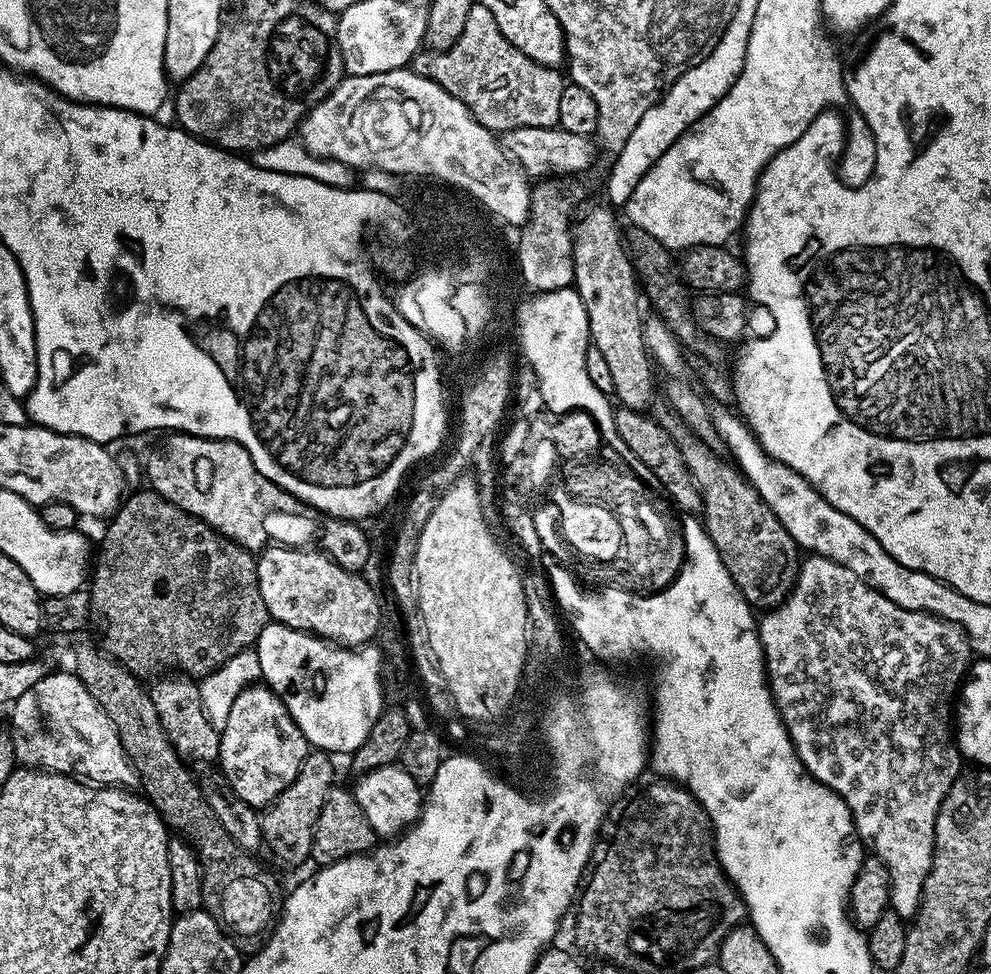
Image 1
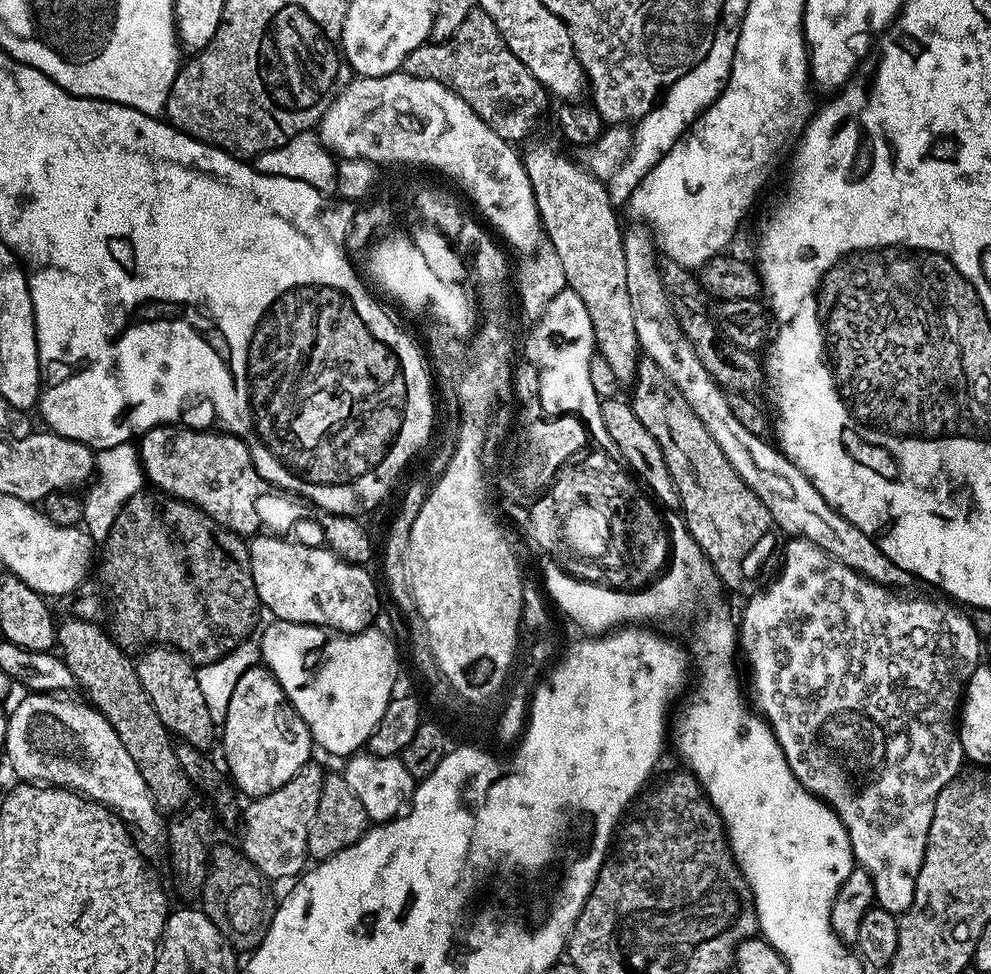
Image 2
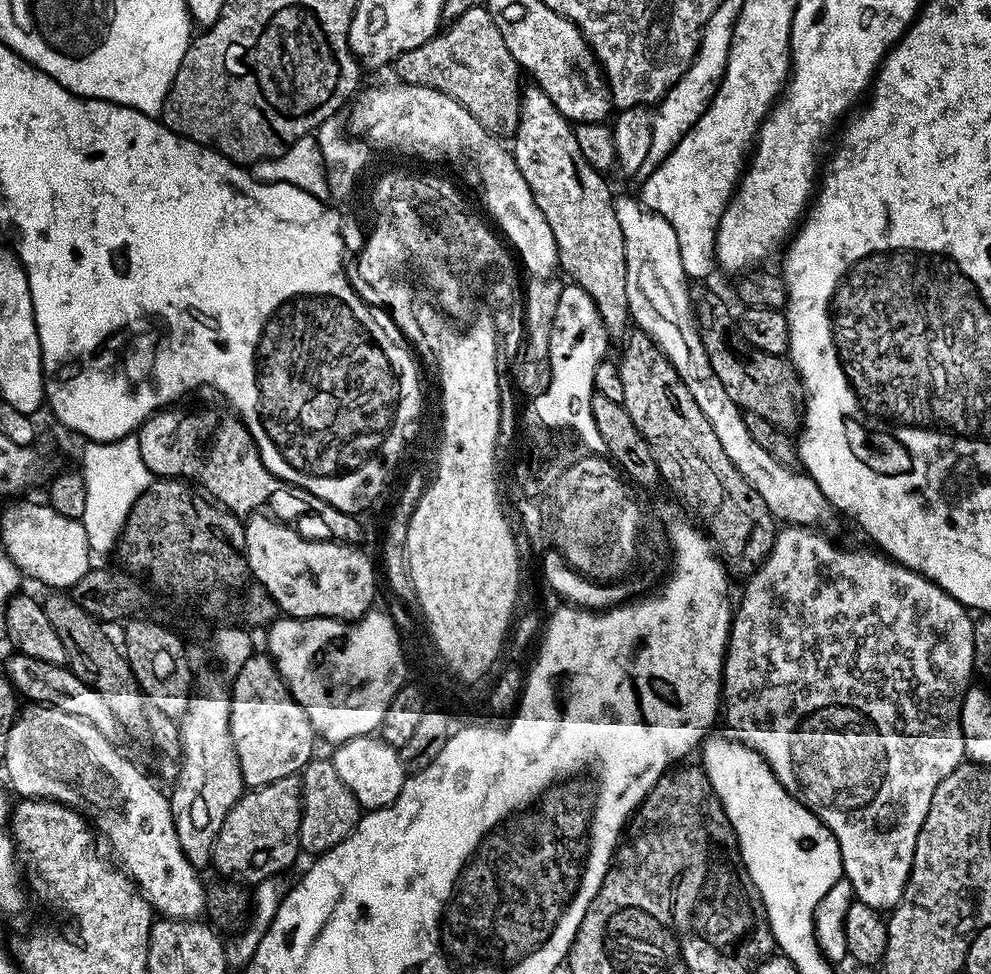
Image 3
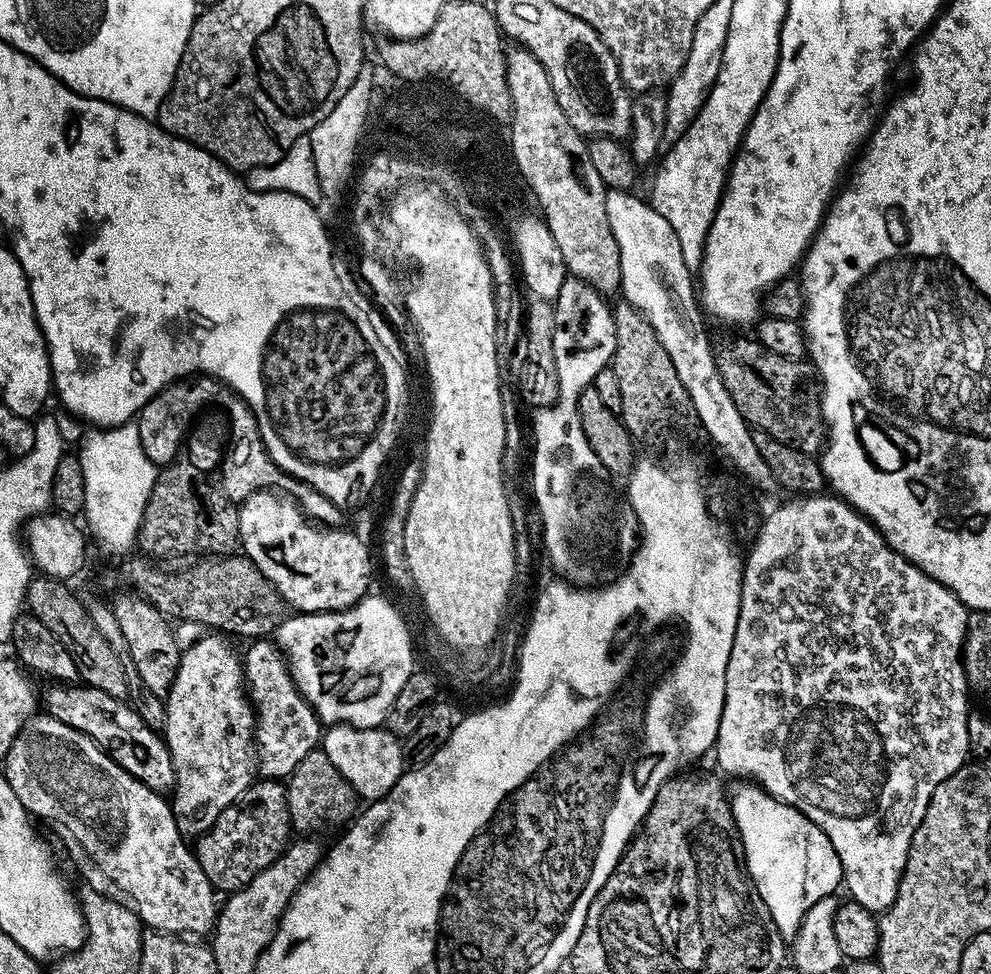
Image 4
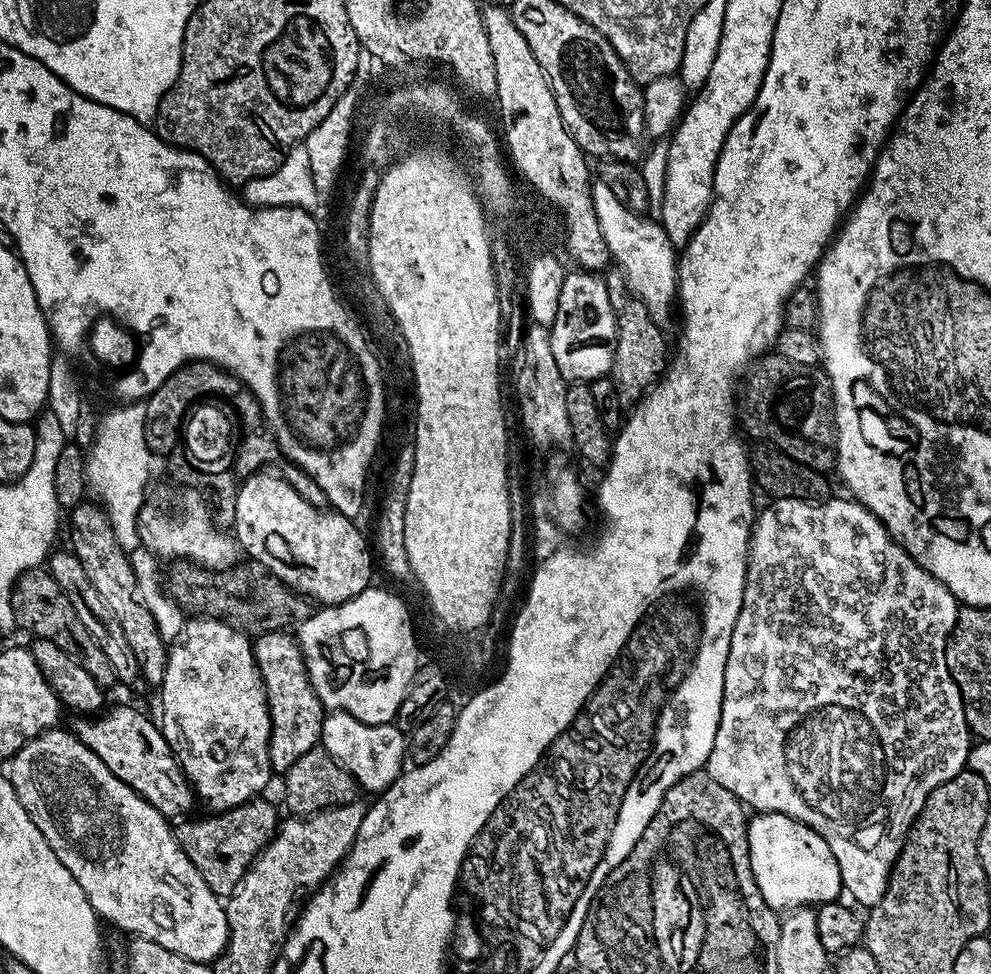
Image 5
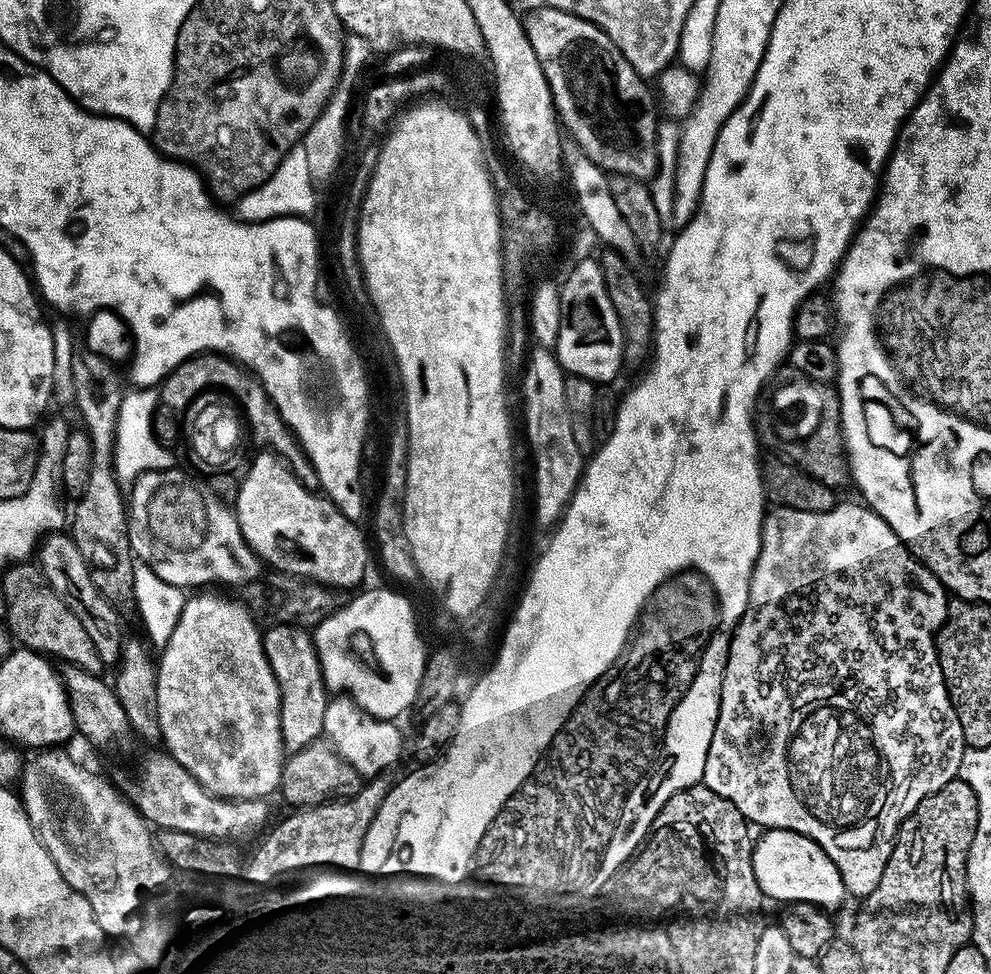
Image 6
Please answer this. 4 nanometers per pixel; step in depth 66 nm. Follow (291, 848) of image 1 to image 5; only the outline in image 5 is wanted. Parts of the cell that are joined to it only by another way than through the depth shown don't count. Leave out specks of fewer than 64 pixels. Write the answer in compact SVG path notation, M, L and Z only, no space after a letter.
M253 798L245 804L237 804L227 812L209 815L209 820L196 820L193 824L180 822L175 825L176 841L186 858L190 858L194 866L198 866L198 874L206 878L210 890L214 890L221 898L231 896L233 887L276 834L276 808L264 799Z

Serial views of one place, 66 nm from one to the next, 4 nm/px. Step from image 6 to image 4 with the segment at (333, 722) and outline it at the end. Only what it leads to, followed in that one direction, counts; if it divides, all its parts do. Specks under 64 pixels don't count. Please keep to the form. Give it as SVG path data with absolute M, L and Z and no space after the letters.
M349 724L331 725L323 733L322 751L330 762L338 769L338 774L350 782L361 801L381 800L398 782L400 775L406 770L406 757L401 741L387 727L355 728Z

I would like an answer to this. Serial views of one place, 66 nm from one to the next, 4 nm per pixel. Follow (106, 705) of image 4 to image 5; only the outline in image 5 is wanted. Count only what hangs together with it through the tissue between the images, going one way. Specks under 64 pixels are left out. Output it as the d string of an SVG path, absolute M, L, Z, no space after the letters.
M124 704L110 708L101 711L95 718L77 715L76 721L70 725L72 735L79 738L87 748L94 750L94 754L106 762L110 774L114 774L114 778L122 778L122 782L146 798L154 810L169 818L187 817L184 815L191 810L192 800L194 801L192 786L180 769L180 763L176 761L157 721L147 720L138 709L127 708Z

